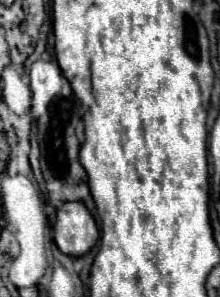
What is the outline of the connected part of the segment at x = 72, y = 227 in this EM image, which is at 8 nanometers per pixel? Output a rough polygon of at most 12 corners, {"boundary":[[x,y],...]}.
{"boundary":[[81,202],[57,210],[57,248],[71,258],[87,254],[99,228]]}

